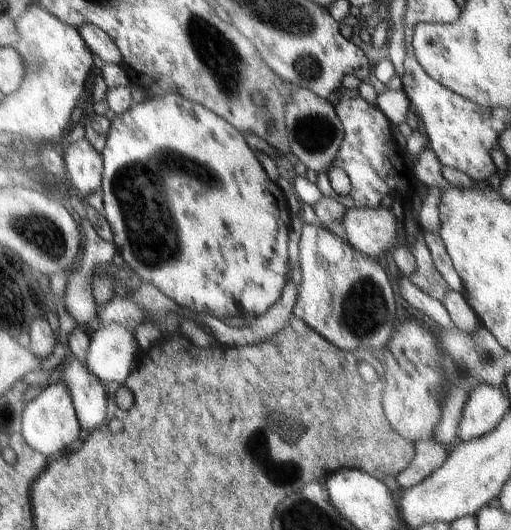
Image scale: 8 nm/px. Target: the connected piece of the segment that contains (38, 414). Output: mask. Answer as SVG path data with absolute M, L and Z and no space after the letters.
M63 381L43 388L38 396L26 403L22 413L21 435L35 451L47 458L49 455L57 457L65 454L67 447L78 439L79 431L81 431L71 396L62 383Z

